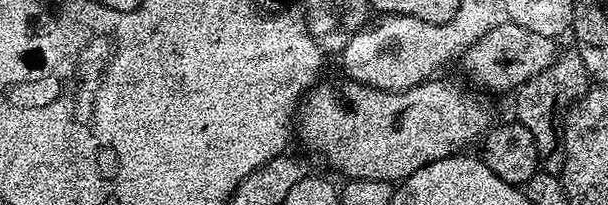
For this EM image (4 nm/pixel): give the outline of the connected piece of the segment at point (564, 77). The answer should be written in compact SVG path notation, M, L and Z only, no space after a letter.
M563 50L554 63L544 69L544 73L530 79L516 91L518 100L514 103L514 111L518 114L515 115L517 122L522 123L528 133L532 133L532 141L536 141L538 157L542 161L546 161L553 153L554 146L557 148L560 143L560 131L556 119L554 123L554 114L577 103L592 86L590 74L584 69L584 61L580 61L577 50L569 50Z

